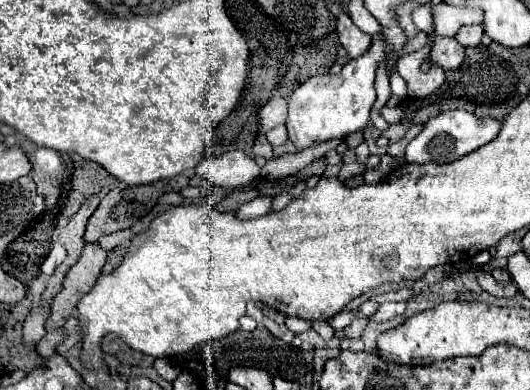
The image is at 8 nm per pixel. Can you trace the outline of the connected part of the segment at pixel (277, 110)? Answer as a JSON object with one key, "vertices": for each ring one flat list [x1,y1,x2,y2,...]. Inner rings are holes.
{"vertices":[[271,98,261,110,259,110,259,132,265,134,271,128,285,124,285,116,287,116,287,100,285,98]]}

